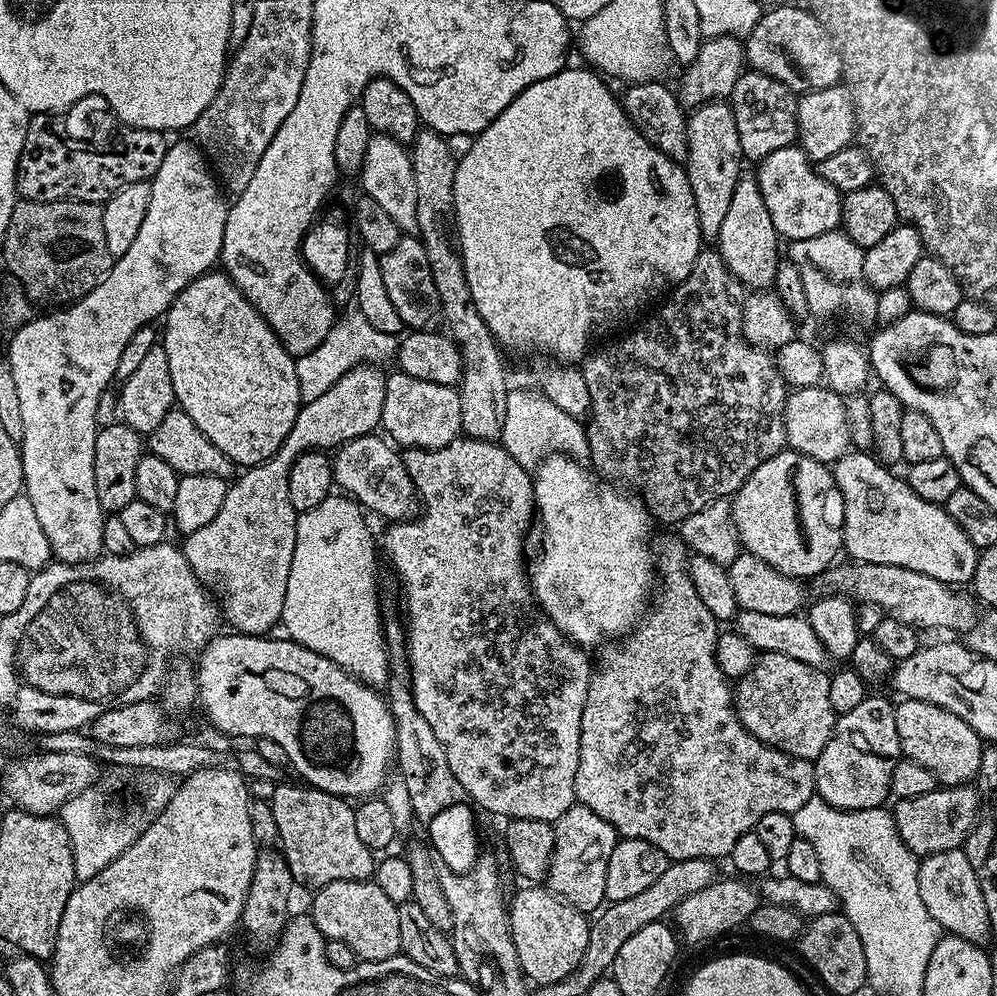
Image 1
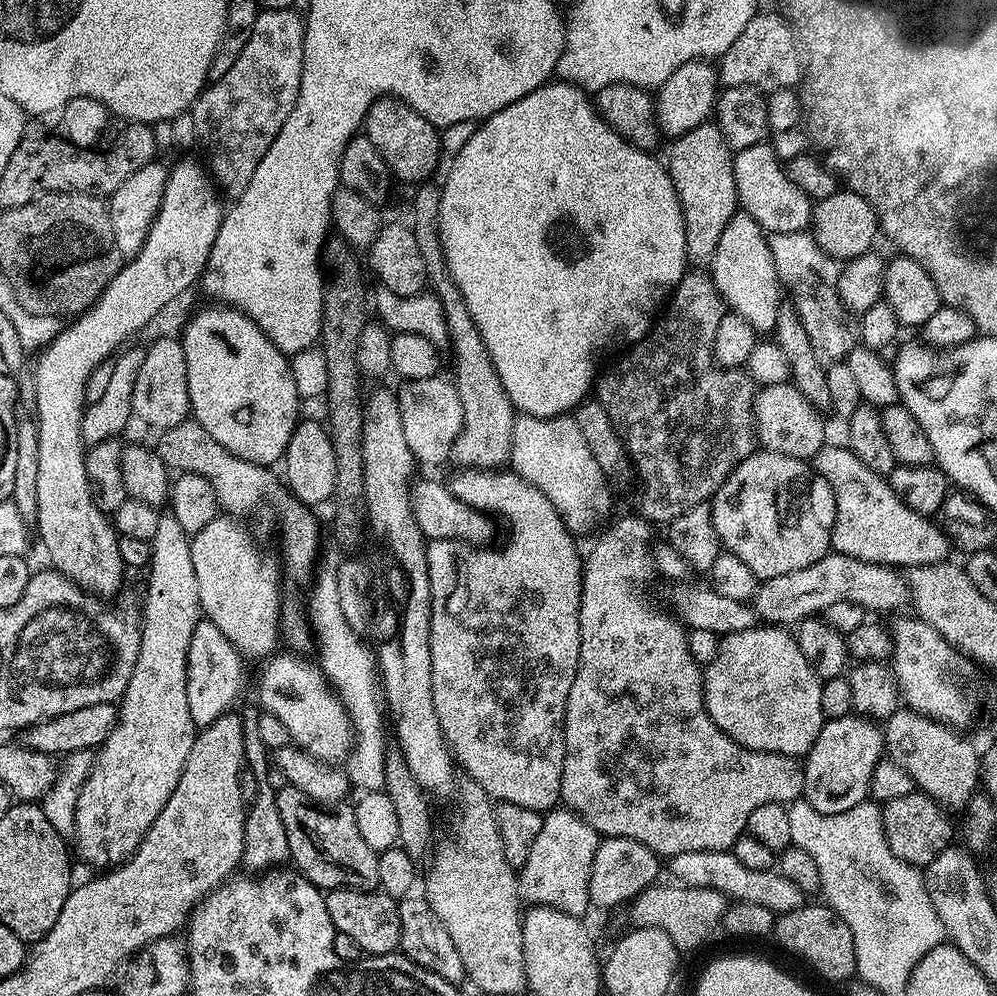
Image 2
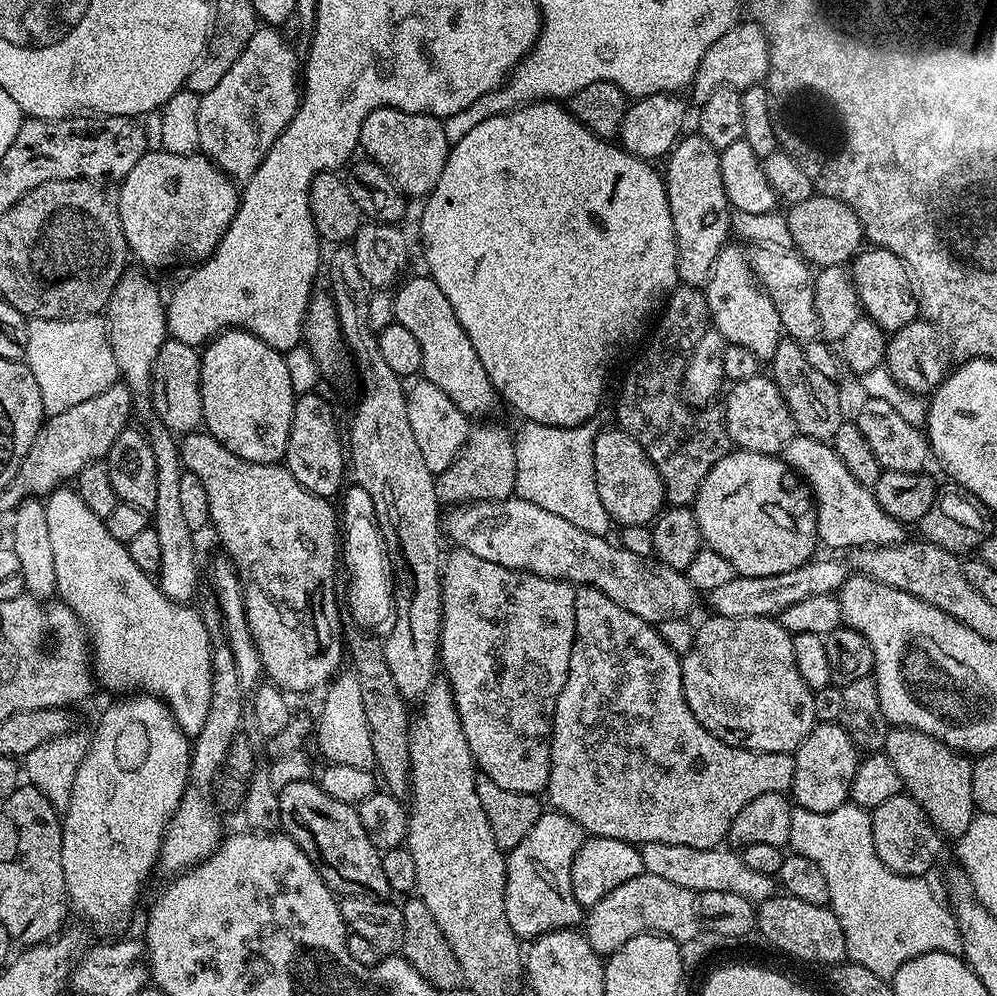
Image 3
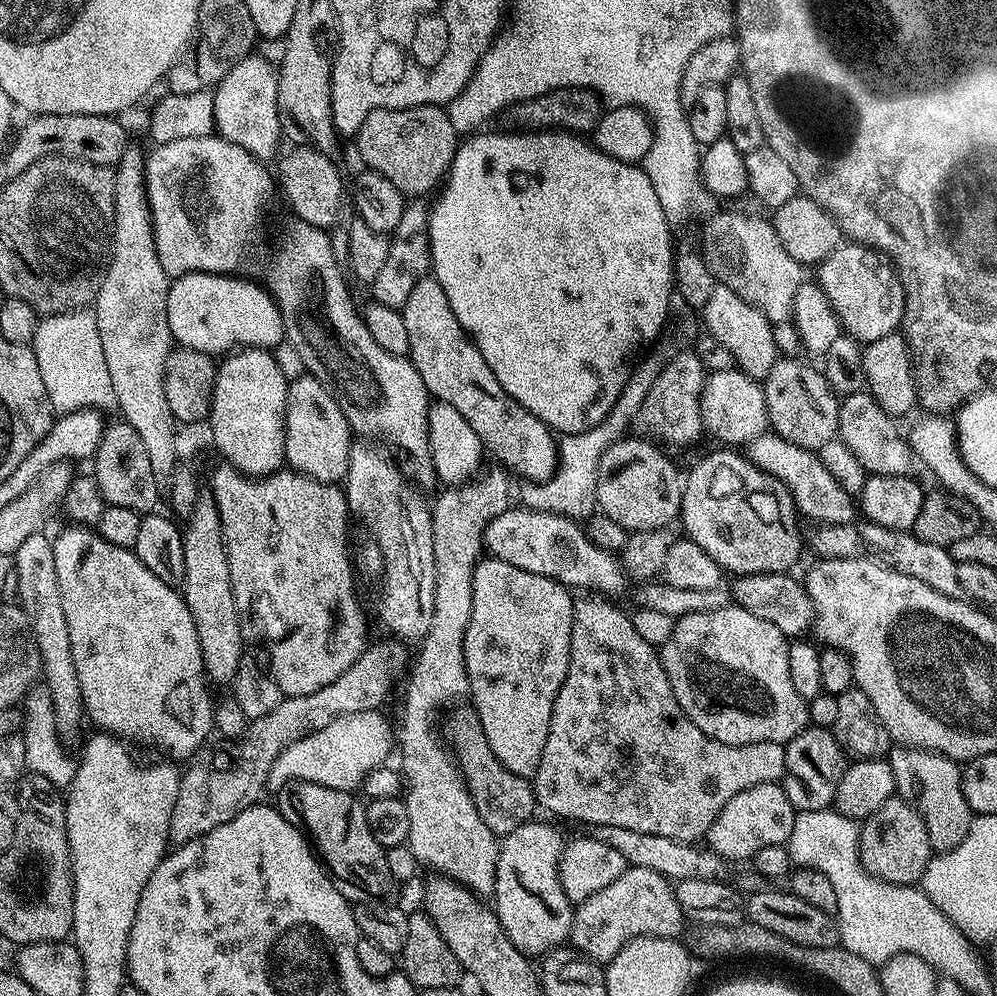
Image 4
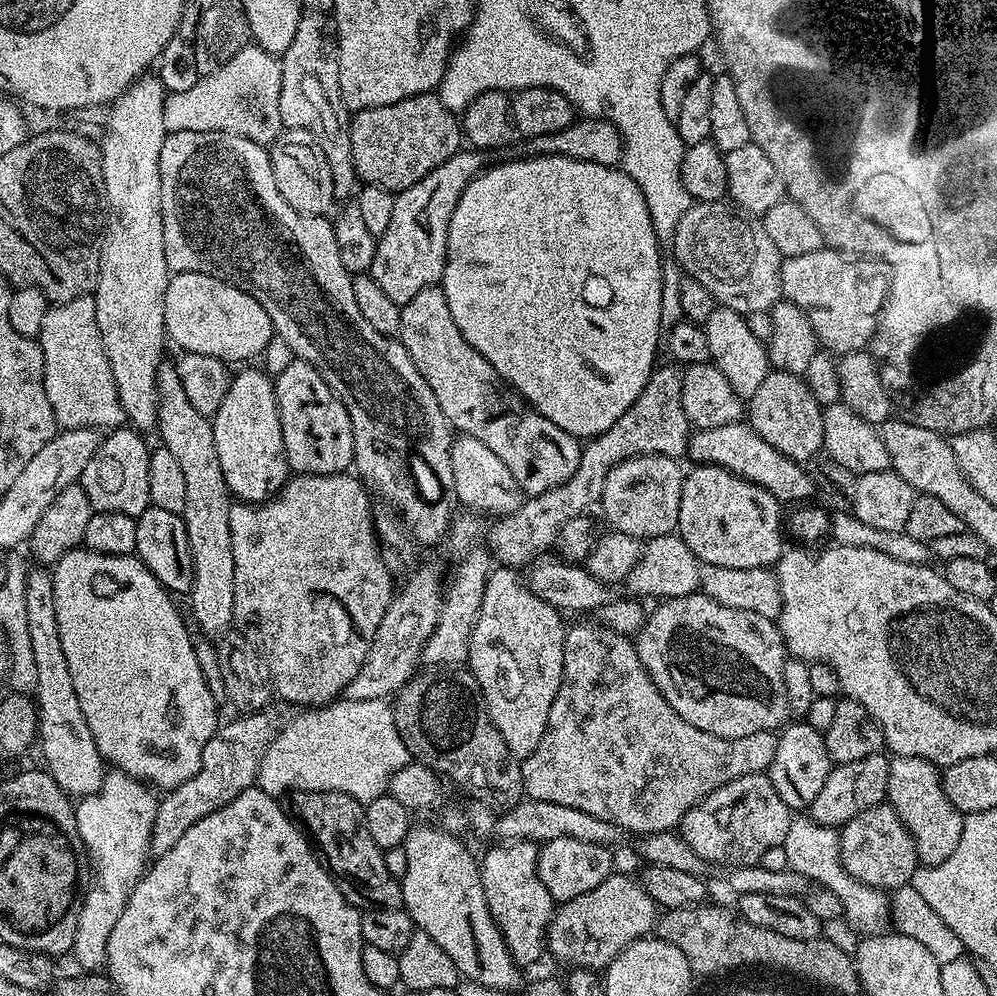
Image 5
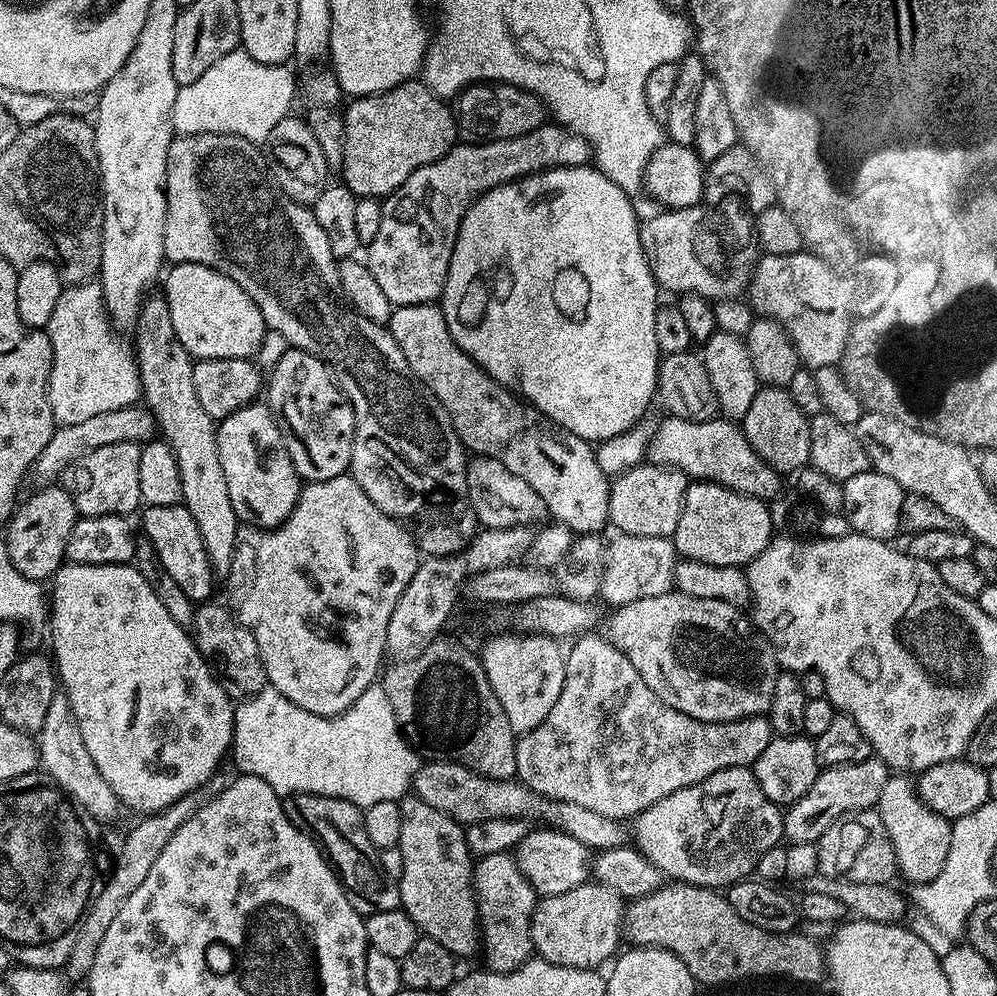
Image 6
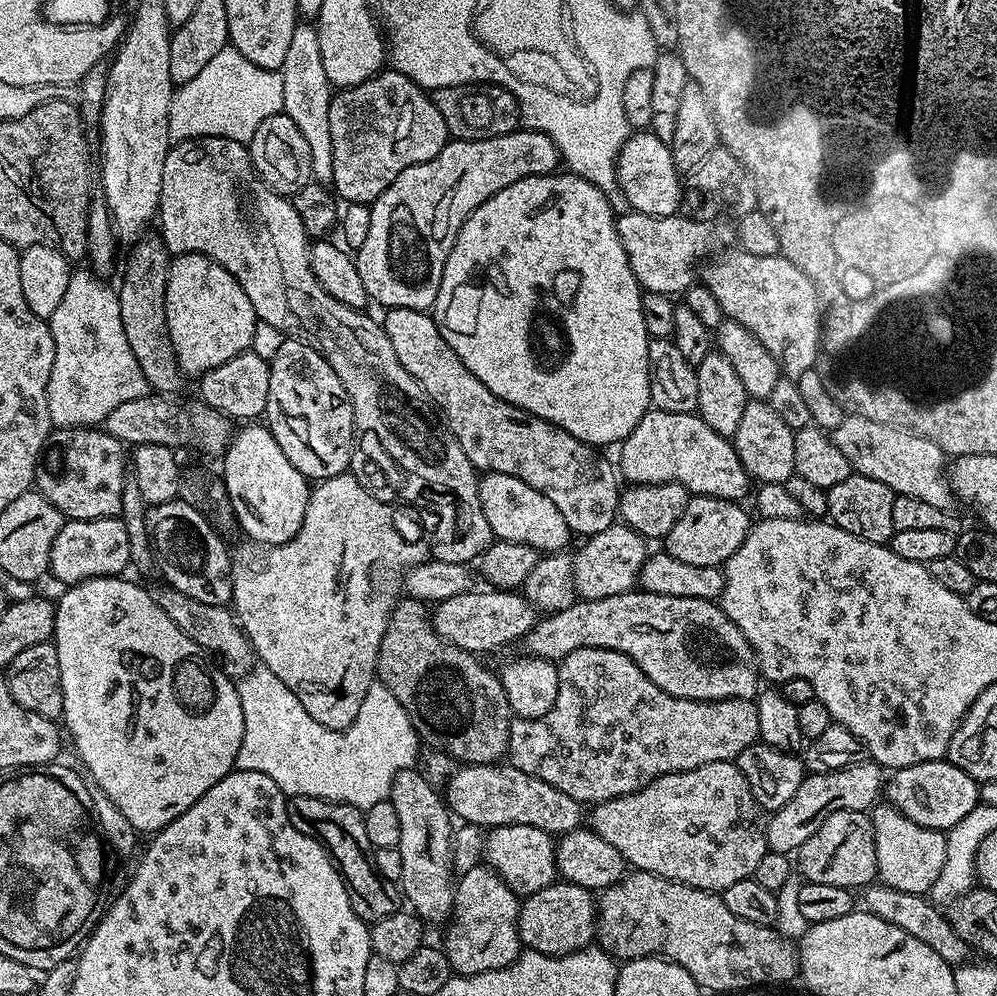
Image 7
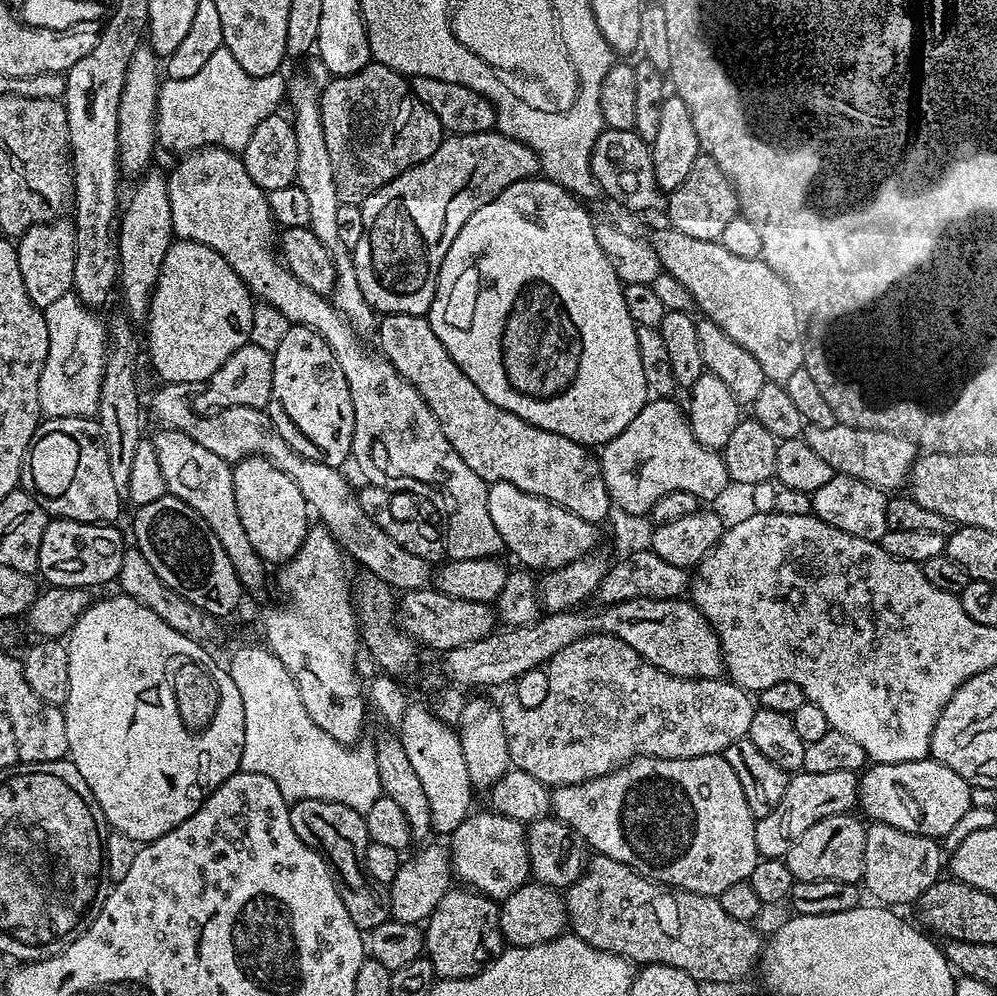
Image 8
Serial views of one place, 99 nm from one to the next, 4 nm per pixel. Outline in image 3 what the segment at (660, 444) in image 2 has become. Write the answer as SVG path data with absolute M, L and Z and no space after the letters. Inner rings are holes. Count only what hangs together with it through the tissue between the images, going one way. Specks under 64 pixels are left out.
M680 284L668 297L668 303L659 313L658 323L647 341L648 349L637 358L636 365L625 374L624 385L620 388L620 397L616 400L615 423L625 432L629 432L638 442L638 446L642 446L642 450L646 450L650 462L654 462L658 474L664 480L664 494L667 503L672 506L691 505L696 499L706 474L710 474L712 467L723 456L728 455L733 447L721 413L719 411L708 412L712 410L697 410L693 405L687 403L682 395L684 372L688 368L688 359L692 357L694 346L702 342L702 338L709 330L707 295L694 286Z

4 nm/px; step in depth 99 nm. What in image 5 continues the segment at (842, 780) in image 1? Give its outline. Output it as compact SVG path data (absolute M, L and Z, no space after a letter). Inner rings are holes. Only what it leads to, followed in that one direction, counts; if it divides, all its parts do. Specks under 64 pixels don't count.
M792 722L778 735L778 750L774 750L774 762L768 767L766 775L774 790L778 790L778 798L782 798L788 808L808 810L814 798L818 798L833 767L824 733L814 730L814 726L806 722Z

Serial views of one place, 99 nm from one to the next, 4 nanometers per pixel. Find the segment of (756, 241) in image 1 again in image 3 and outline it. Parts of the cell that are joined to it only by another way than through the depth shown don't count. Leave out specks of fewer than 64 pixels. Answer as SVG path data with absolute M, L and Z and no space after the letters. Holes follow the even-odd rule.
M735 242L725 244L718 254L706 295L711 327L721 332L728 344L746 346L746 350L750 350L750 354L754 354L761 362L771 361L782 339L778 310L774 310L774 302L752 271L749 253L744 253Z

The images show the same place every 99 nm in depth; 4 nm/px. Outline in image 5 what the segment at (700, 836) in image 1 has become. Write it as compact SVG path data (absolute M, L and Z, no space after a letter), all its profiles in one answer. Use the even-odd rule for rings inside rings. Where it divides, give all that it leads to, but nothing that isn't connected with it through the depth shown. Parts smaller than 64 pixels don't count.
M598 623L576 624L564 634L564 673L558 686L558 694L554 698L554 706L550 706L550 718L546 722L546 734L542 734L542 742L534 746L529 756L523 757L520 769L524 779L524 796L538 802L558 802L558 806L574 806L574 810L586 810L586 814L594 814L594 818L602 818L602 822L610 822L625 833L647 834L650 832L671 832L679 829L680 820L702 798L706 798L720 786L726 786L734 778L742 778L746 774L767 773L774 762L774 750L778 750L776 732L759 732L746 738L718 738L714 734L706 734L706 730L698 730L698 726L690 726L666 698L654 686L648 672L638 658L638 650L630 646L629 637L618 634L614 630L604 628Z

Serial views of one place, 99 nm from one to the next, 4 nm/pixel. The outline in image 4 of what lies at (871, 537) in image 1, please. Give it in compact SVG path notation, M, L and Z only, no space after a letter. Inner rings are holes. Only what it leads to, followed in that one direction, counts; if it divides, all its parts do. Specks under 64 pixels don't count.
M771 430L756 436L746 444L746 455L758 470L778 478L790 490L792 500L796 503L796 511L801 517L813 520L813 525L850 524L857 515L858 508L854 497L846 494L834 477L822 466L819 455L802 446L794 446L794 442L786 442L778 433Z

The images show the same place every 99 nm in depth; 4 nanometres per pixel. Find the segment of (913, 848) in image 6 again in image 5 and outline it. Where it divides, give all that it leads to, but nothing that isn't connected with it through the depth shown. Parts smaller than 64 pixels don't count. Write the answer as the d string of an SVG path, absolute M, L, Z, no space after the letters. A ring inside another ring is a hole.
M893 755L888 762L887 803L892 805L906 830L914 838L916 858L921 865L946 862L962 839L964 813L946 798L941 769L929 760Z

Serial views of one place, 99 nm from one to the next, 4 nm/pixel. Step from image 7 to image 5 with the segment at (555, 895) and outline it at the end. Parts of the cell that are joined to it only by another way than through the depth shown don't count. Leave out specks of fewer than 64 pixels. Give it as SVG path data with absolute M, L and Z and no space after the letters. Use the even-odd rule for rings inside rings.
M613 874L602 882L602 886L594 886L592 892L578 894L578 898L570 898L570 902L560 904L553 911L552 920L548 923L546 937L546 952L550 957L561 960L572 968L587 968L589 970L604 970L616 955L627 944L635 940L645 939L655 929L658 923L658 905L650 894L646 894L643 884L639 879Z

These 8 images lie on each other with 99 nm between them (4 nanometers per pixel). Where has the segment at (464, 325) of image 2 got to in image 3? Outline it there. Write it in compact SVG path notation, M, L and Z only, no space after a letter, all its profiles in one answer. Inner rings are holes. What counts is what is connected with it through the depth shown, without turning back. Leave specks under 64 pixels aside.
M480 422L469 427L466 442L460 453L434 480L434 495L441 505L475 504L478 500L507 500L515 490L515 448L513 433L500 424Z

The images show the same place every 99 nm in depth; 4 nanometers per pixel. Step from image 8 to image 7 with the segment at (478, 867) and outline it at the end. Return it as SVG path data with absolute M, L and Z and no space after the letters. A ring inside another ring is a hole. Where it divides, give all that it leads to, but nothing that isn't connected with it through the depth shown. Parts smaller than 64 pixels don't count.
M498 826L486 836L486 864L504 879L516 896L529 896L557 883L556 840L553 833L538 830L538 826Z

